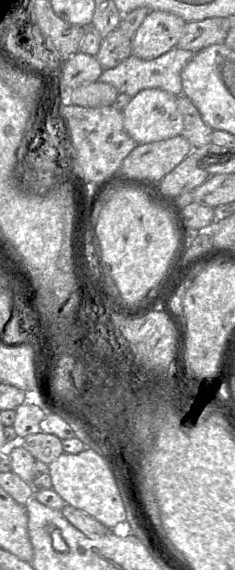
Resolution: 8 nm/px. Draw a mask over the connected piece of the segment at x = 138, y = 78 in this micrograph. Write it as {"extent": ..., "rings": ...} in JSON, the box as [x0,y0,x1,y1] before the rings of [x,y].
{"extent":[98,47,194,98],"rings":[[[175,47],[153,60],[143,60],[131,55],[117,67],[104,70],[98,81],[112,85],[119,93],[127,94],[131,98],[144,89],[161,89],[174,96],[181,96],[183,95],[181,72],[194,54]]]}

